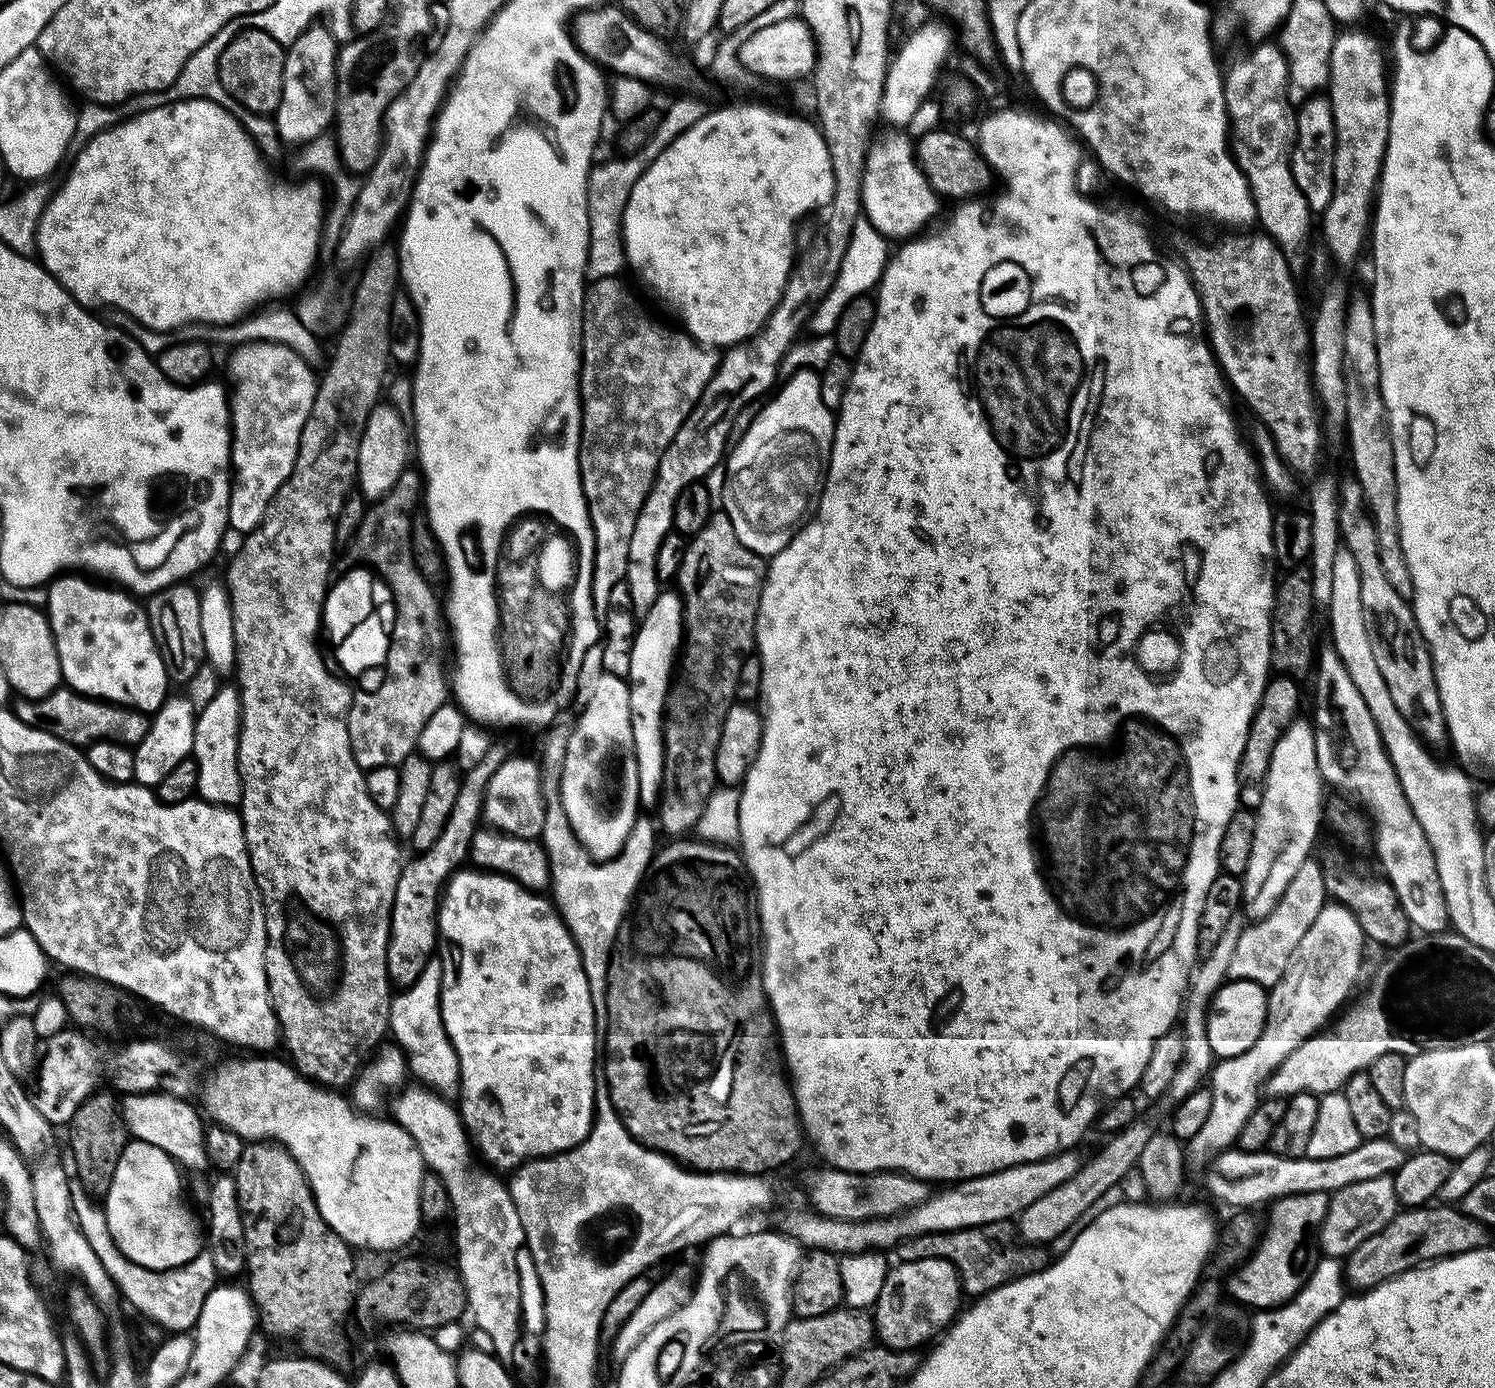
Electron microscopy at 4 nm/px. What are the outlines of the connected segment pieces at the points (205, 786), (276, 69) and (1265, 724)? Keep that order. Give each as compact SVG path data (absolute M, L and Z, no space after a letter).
M222 686L206 702L206 706L199 709L194 728L194 746L192 747L191 759L198 766L198 786L196 791L199 799L207 800L210 804L222 804L225 806L239 805L242 798L242 782L238 770L238 738L240 737L240 694L235 687Z
M259 27L239 31L218 58L219 81L227 97L236 99L246 111L257 112L260 116L275 113L282 98L285 51L285 47Z
M1287 674L1269 679L1264 687L1262 698L1256 707L1254 718L1250 722L1250 730L1246 734L1246 746L1242 750L1242 758L1238 762L1238 804L1241 809L1255 810L1262 806L1262 794L1266 786L1267 771L1270 770L1271 755L1274 746L1290 726L1292 720L1297 719L1300 708L1300 688L1295 679Z

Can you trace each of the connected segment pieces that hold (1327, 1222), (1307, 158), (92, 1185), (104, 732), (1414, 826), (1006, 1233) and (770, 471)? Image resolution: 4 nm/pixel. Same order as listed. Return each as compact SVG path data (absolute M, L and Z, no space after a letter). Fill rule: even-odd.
M1391 1176L1370 1178L1366 1182L1354 1182L1342 1190L1331 1193L1326 1218L1320 1227L1318 1248L1325 1256L1347 1258L1366 1238L1378 1234L1396 1217L1398 1201L1394 1194Z
M1327 95L1309 96L1303 104L1299 105L1296 114L1296 144L1292 147L1292 173L1298 190L1302 190L1308 207L1316 214L1323 214L1330 206L1335 149L1336 131L1332 104Z
M97 1090L74 1110L74 1118L66 1125L68 1144L72 1147L72 1164L75 1179L80 1180L85 1190L96 1198L108 1195L108 1187L114 1178L114 1170L118 1166L118 1158L122 1158L122 1150L128 1145L130 1133L124 1125L124 1117L120 1115L117 1097Z
M61 686L41 700L15 701L14 711L17 718L31 728L40 728L43 732L54 734L67 744L87 746L95 744L97 740L107 740L114 744L135 746L146 738L150 716L147 712L140 712L136 708L125 708L122 704L111 704L108 700L98 700L95 696L84 696L80 692L73 692L67 686Z
M1326 646L1318 654L1316 672L1314 724L1317 729L1328 728L1333 724L1333 709L1340 716L1358 761L1354 764L1356 774L1347 774L1336 756L1331 738L1323 732L1317 733L1316 758L1323 783L1342 790L1354 798L1360 798L1361 802L1368 806L1367 811L1372 823L1372 850L1375 850L1380 858L1385 879L1394 886L1399 902L1406 910L1409 923L1415 929L1417 927L1422 930L1421 933L1425 935L1439 935L1449 927L1450 921L1433 848L1421 824L1414 818L1413 810L1401 788L1400 779L1389 760L1388 752L1381 741L1380 731L1373 715L1369 712L1369 707L1366 706L1365 699L1358 693L1358 688L1354 686L1339 654L1332 646Z
M1003 1220L973 1228L959 1228L953 1232L927 1232L912 1240L901 1240L894 1249L894 1255L900 1262L922 1258L942 1258L950 1262L960 1275L963 1291L967 1295L969 1292L969 1297L979 1298L998 1286L1009 1284L1018 1276L1028 1275L1033 1269L1047 1268L1050 1256L1044 1251L1040 1246L1021 1246L1014 1235L1013 1225Z
M804 368L800 372L795 372L783 383L779 385L780 393L778 388L775 395L767 401L769 404L756 412L754 422L748 427L746 434L735 441L734 447L727 453L720 504L722 508L740 508L730 506L736 498L734 476L738 476L740 470L756 470L756 480L760 474L760 488L764 478L766 494L764 498L760 498L760 508L744 504L746 512L768 512L768 516L772 516L772 512L782 512L782 518L774 522L776 526L803 525L820 499L821 492L814 490L822 490L818 482L824 482L828 457L832 455L832 440L836 436L836 416L833 409L824 405L820 393L820 376L813 369ZM794 516L797 522L792 520Z

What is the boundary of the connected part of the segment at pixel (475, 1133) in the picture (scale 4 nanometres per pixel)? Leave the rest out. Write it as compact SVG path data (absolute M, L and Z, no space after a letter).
M457 870L452 873L452 879L444 886L444 894L440 898L440 915L438 917L438 959L442 966L442 978L440 979L440 1013L442 1014L442 1026L450 1038L450 1042L456 1051L456 1057L460 1063L460 1087L458 1089L458 1111L460 1117L464 1120L464 1127L467 1128L469 1137L474 1145L475 1151L480 1152L489 1160L491 1167L496 1170L508 1168L515 1170L528 1160L538 1160L542 1156L557 1156L560 1152L568 1152L576 1148L587 1138L592 1129L592 1122L596 1114L596 1097L598 1095L598 1033L596 1023L594 1022L594 1002L590 1002L590 982L586 978L586 970L582 966L582 954L570 934L570 930L564 925L564 920L559 912L556 911L555 904L547 895L539 892L531 892L529 888L524 888L516 880L511 880L509 876L502 876L498 872L489 872L487 870L471 870L464 872Z

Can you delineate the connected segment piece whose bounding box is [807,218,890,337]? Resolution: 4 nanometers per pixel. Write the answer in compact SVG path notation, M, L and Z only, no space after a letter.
M861 218L854 222L854 230L850 234L850 244L846 254L842 258L842 266L838 270L838 278L834 282L832 289L822 298L812 311L807 327L812 328L811 335L827 336L835 333L838 326L838 318L842 316L842 310L854 298L871 293L879 285L880 276L884 273L884 268L890 259L889 241L877 228L875 228L867 218Z

